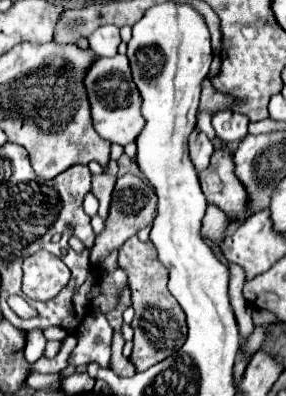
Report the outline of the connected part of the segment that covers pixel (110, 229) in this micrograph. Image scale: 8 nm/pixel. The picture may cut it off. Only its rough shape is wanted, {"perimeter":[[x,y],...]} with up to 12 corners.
{"perimeter":[[133,174],[117,178],[91,268],[151,226],[157,194]]}

